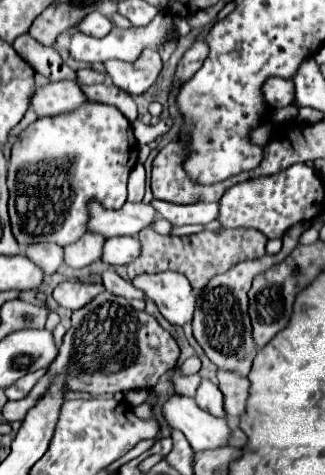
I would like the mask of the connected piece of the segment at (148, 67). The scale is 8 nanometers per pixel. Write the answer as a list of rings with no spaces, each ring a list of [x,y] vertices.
[[[144,48],[136,62],[106,60],[104,66],[118,88],[122,88],[128,94],[142,94],[156,82],[162,70],[162,60],[158,50]]]

